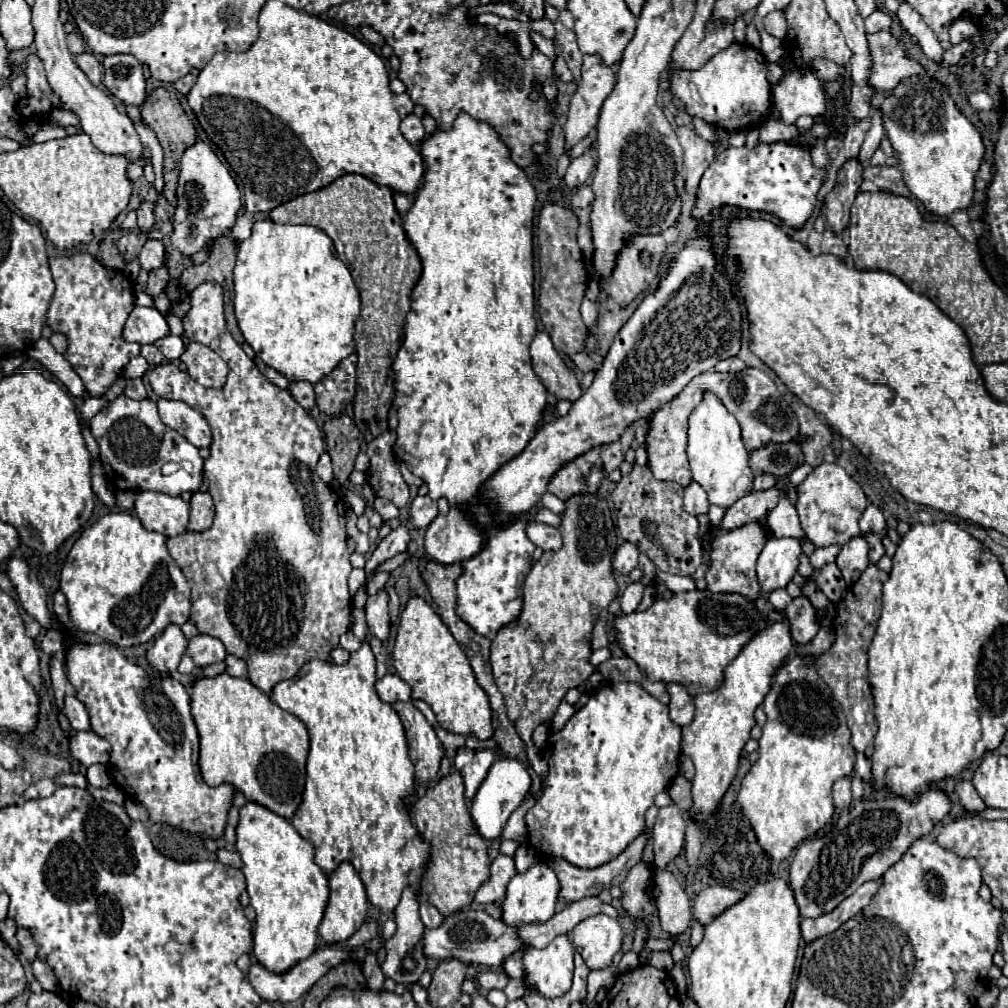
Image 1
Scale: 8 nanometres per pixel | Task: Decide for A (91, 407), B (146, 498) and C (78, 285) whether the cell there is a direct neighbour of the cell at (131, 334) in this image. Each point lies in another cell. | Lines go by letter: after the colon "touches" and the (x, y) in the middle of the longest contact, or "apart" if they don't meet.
A: apart
B: apart
C: touches (123, 328)

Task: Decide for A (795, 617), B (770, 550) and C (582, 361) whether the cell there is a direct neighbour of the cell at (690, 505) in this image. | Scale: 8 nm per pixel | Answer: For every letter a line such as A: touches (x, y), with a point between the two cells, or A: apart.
A: apart
B: apart
C: apart

